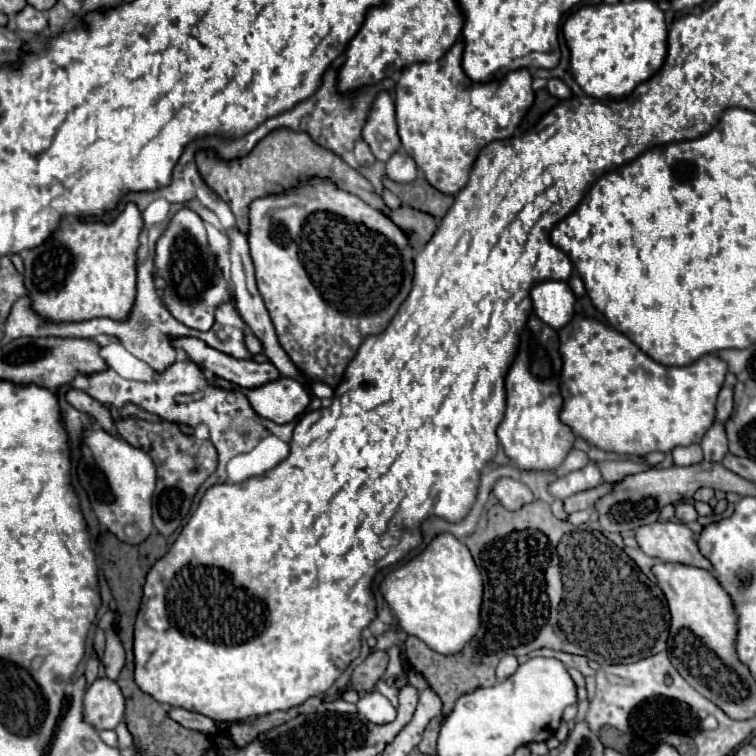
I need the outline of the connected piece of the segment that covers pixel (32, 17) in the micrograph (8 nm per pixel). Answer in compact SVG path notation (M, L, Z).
M26 5L22 11L18 11L18 13L14 15L14 21L16 21L18 29L28 31L28 33L34 33L34 35L42 33L42 31L48 27L46 17L44 17L38 9L34 9L32 5Z

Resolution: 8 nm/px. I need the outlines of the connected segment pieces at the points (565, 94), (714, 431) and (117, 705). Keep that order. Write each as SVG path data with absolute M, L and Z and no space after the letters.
M550 79L548 81L548 91L558 99L570 99L572 97L572 89L562 79Z
M712 425L704 439L702 439L702 449L704 449L704 459L706 461L714 461L714 463L722 463L724 455L728 453L728 445L726 445L726 433L724 433L724 425Z
M96 679L84 695L84 721L96 731L116 729L124 717L124 697L116 681Z

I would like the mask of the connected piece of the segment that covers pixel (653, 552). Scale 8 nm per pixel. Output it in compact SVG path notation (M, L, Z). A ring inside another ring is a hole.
M656 521L636 531L640 549L664 563L682 563L712 571L712 563L700 553L694 533L678 521Z

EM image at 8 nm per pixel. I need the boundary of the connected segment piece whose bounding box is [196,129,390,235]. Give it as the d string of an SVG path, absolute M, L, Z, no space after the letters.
M276 129L270 135L266 135L252 149L250 155L246 155L242 159L232 159L232 161L216 159L216 155L212 151L200 151L196 155L196 165L198 165L200 175L208 183L208 187L214 189L224 203L228 203L228 207L232 209L232 213L236 217L238 229L244 235L248 235L248 229L250 229L248 207L254 199L266 197L266 195L280 195L288 189L296 189L296 187L300 187L300 183L304 183L312 177L318 177L318 179L330 177L330 181L338 189L348 191L348 193L360 197L364 203L376 207L384 215L390 215L390 209L386 207L382 197L376 195L372 183L366 177L362 177L356 169L346 165L338 155L334 155L328 149L322 149L320 145L310 141L310 137L306 133L296 133L290 129Z

